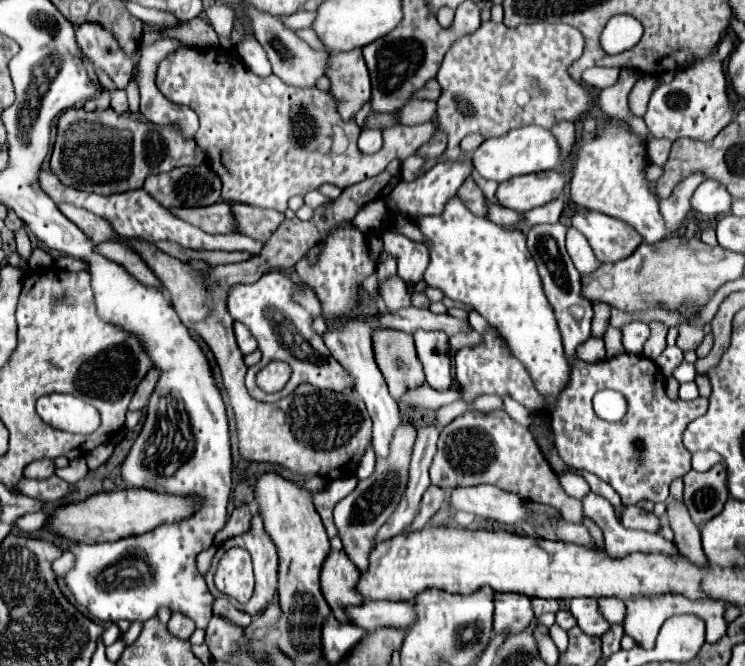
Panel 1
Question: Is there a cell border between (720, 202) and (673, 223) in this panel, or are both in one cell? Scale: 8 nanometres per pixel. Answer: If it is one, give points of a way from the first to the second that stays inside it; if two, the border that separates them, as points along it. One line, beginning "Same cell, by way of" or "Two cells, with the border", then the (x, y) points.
Two cells, with the border (692, 214), (692, 207), (690, 202), (692, 194), (697, 190), (697, 187), (705, 179)

